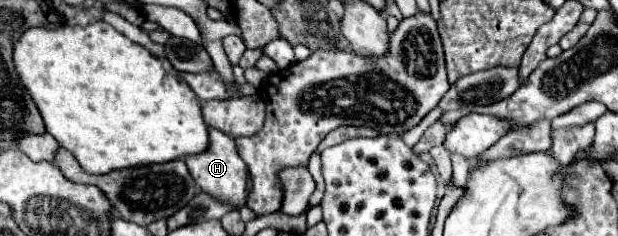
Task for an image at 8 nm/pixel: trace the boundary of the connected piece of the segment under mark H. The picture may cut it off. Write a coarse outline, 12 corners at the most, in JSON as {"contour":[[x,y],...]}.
{"contour":[[209,127],[209,147],[187,155],[205,193],[235,207],[247,197],[247,165],[229,135]]}

